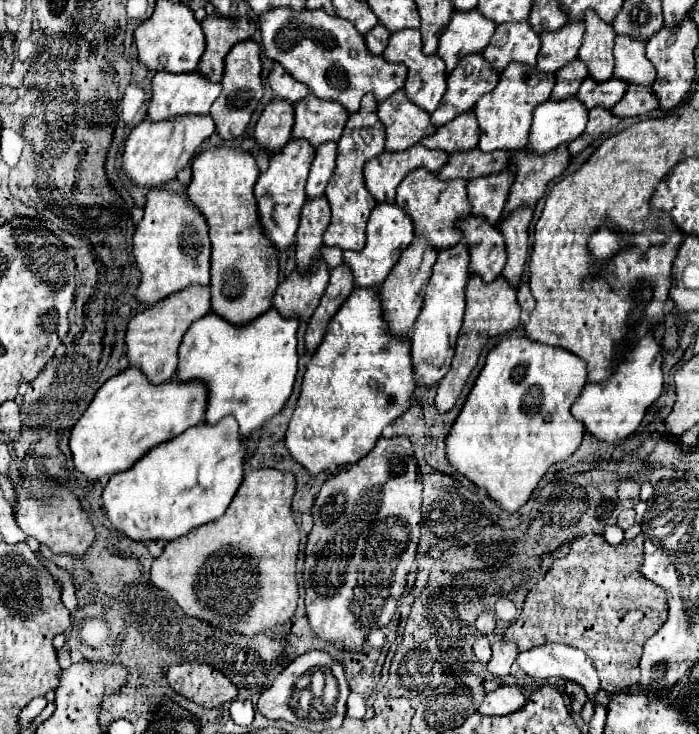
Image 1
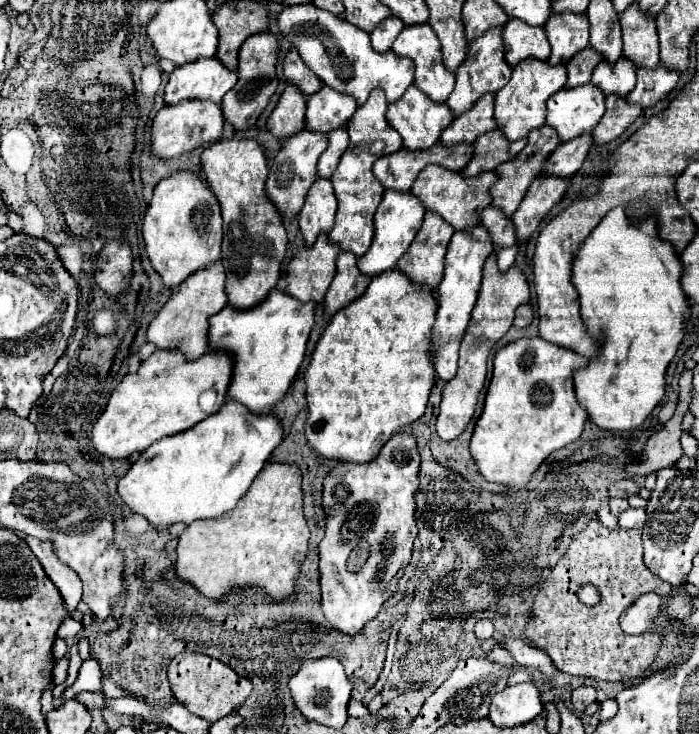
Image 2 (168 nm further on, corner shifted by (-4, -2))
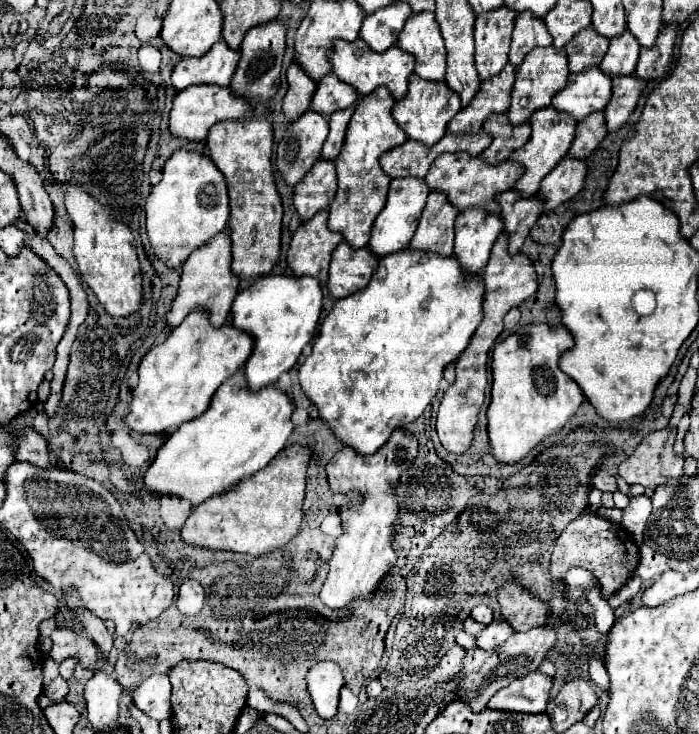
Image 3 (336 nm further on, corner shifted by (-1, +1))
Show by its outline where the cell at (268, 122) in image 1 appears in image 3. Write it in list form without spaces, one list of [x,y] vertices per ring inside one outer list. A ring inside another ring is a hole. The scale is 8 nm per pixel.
[[[299,63],[289,65],[287,81],[289,81],[289,91],[283,99],[283,113],[291,121],[295,121],[311,107],[311,99],[317,89],[317,83],[303,71]]]

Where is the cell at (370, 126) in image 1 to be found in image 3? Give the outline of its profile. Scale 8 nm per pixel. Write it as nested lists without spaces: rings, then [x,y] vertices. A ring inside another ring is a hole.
[[[377,87],[377,91],[363,97],[355,109],[355,115],[351,117],[341,153],[335,159],[339,189],[335,193],[335,199],[329,205],[329,211],[331,211],[329,227],[331,231],[341,233],[347,239],[347,243],[351,243],[353,249],[361,249],[369,243],[371,227],[377,215],[385,207],[391,177],[383,173],[383,169],[379,167],[379,157],[381,153],[407,141],[405,131],[395,123],[391,115],[393,105],[395,105],[395,99],[387,91],[387,87]]]

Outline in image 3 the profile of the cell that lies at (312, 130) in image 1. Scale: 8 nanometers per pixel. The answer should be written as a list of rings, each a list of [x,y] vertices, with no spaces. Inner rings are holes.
[[[329,73],[317,83],[311,109],[321,115],[331,115],[339,109],[349,107],[355,101],[357,101],[357,91],[351,85],[339,81],[335,73]]]

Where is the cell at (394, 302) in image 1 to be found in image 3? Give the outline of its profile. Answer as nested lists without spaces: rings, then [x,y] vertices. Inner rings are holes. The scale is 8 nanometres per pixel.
[[[431,191],[427,207],[419,219],[419,227],[411,239],[411,249],[429,249],[435,253],[451,255],[453,253],[453,223],[459,215],[459,209],[453,207],[445,193]]]

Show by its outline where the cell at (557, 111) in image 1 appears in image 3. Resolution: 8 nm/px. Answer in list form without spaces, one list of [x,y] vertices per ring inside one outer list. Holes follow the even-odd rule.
[[[601,67],[571,73],[567,87],[553,99],[553,107],[573,115],[577,121],[601,111],[611,99],[611,77]]]

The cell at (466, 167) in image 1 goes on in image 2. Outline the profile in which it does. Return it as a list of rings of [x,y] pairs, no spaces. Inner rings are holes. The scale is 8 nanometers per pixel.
[[[492,130],[490,134],[484,134],[482,138],[478,138],[478,142],[474,142],[474,154],[460,174],[464,178],[470,178],[480,172],[490,172],[500,164],[512,160],[524,146],[526,146],[526,138],[524,142],[510,144],[502,138],[502,134],[498,134],[498,130]]]

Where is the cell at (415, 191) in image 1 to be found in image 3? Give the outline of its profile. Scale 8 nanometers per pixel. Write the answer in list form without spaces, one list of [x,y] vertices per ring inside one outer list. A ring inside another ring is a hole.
[[[443,153],[431,165],[431,171],[427,173],[425,181],[431,189],[443,191],[459,211],[467,207],[481,207],[489,213],[499,213],[501,207],[495,201],[495,197],[503,191],[513,189],[513,185],[519,181],[521,175],[523,165],[519,165],[517,161],[503,161],[499,165],[489,165],[481,157],[473,157],[469,153]]]

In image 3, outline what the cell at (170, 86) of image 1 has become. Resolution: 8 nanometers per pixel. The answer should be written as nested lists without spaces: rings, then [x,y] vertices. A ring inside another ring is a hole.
[[[223,39],[217,41],[209,53],[201,57],[183,57],[171,75],[175,89],[185,89],[197,83],[213,83],[213,85],[229,85],[241,55],[231,49]]]

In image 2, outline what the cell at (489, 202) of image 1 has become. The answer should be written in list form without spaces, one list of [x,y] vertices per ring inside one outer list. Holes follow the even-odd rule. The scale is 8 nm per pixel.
[[[542,126],[542,130],[534,130],[534,134],[528,134],[528,144],[524,146],[524,150],[514,160],[510,160],[494,170],[498,174],[498,180],[490,188],[492,206],[500,208],[510,218],[514,214],[514,210],[518,208],[518,204],[522,202],[530,182],[538,176],[538,170],[542,170],[542,162],[546,162],[546,154],[550,154],[550,150],[554,150],[554,146],[558,146],[558,134],[554,134],[554,130],[550,130],[548,126]]]

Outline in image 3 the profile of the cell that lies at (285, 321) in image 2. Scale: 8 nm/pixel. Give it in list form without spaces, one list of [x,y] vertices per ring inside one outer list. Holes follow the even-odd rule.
[[[265,275],[235,297],[231,323],[255,337],[255,349],[245,365],[245,377],[253,391],[275,383],[281,373],[289,371],[297,363],[303,347],[313,337],[313,331],[319,323],[321,307],[321,285],[315,277],[309,275]]]

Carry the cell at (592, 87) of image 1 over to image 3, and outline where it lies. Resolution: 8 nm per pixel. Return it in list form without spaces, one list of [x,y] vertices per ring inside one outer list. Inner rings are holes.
[[[623,31],[623,35],[611,39],[609,51],[605,53],[603,61],[599,67],[607,71],[607,75],[633,75],[635,65],[639,59],[639,43],[631,35],[631,31]]]

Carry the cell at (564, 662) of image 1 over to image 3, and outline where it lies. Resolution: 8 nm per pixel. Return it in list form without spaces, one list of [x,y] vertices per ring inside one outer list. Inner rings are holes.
[[[495,621],[491,625],[487,625],[477,637],[475,637],[475,645],[483,651],[491,651],[499,645],[503,645],[515,631],[505,623],[505,621]]]

